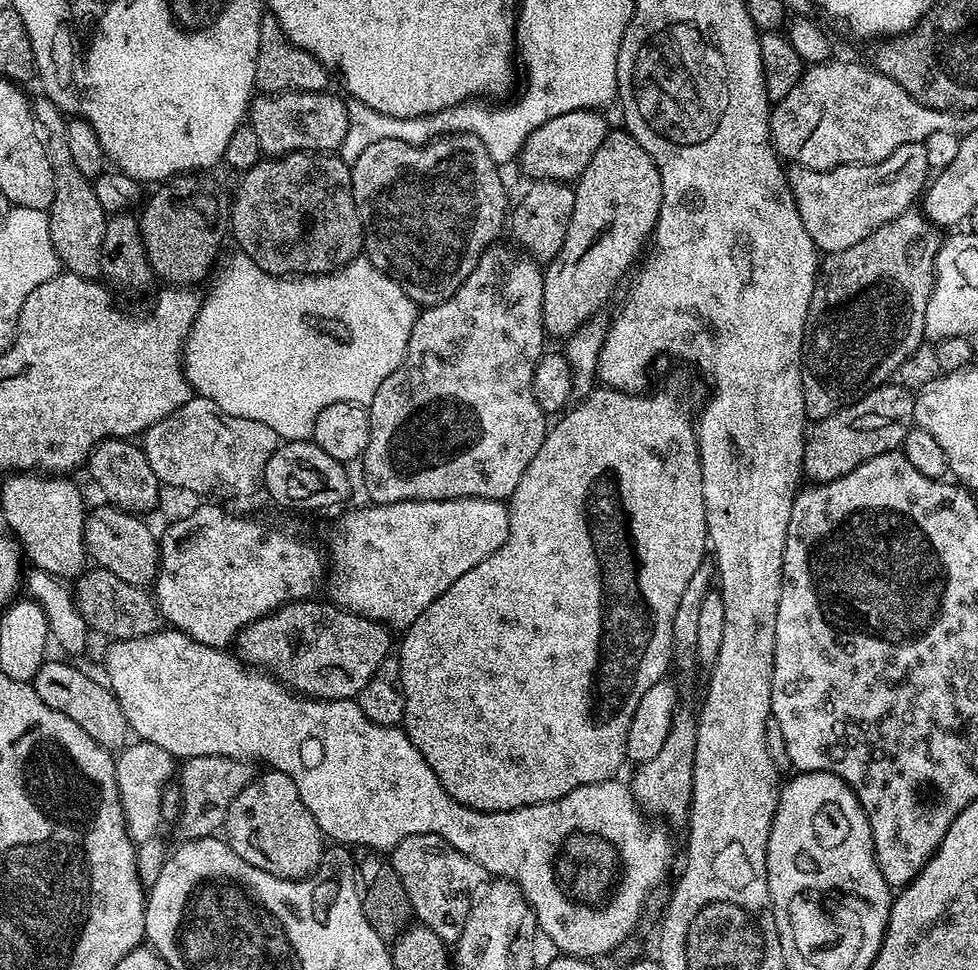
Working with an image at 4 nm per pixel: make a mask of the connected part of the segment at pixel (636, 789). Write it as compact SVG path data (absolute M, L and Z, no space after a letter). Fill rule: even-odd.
M684 706L677 707L670 726L670 734L666 736L666 742L662 742L662 750L658 750L654 758L643 761L637 767L640 769L637 770L636 777L630 780L632 797L636 799L640 811L669 825L687 825L688 812L692 808L694 750L698 750L697 719L697 713L693 709L691 712Z

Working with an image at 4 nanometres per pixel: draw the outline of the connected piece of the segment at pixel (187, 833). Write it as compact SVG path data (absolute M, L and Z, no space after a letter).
M190 756L179 765L178 780L180 776L180 817L176 820L176 832L181 841L201 840L204 836L216 836L225 827L228 819L228 807L242 794L247 784L254 779L253 765L246 760L235 760L225 756Z

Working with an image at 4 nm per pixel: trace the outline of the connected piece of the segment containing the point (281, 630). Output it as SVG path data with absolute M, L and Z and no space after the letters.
M309 598L283 604L275 612L248 624L234 641L235 647L240 647L239 659L245 665L259 666L275 676L281 684L288 685L292 691L314 700L350 700L359 697L362 686L374 678L374 670L378 670L378 666L382 666L382 662L393 651L393 633L385 625L360 616L357 612L346 612L331 602L319 604L318 601Z

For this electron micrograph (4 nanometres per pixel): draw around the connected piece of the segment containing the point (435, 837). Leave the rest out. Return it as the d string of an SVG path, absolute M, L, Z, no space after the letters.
M414 834L398 842L398 846L391 849L390 859L398 878L402 878L415 919L423 927L434 930L444 944L457 945L474 900L472 892L479 893L485 887L484 867L462 854L462 850L454 850L454 846L438 834Z

